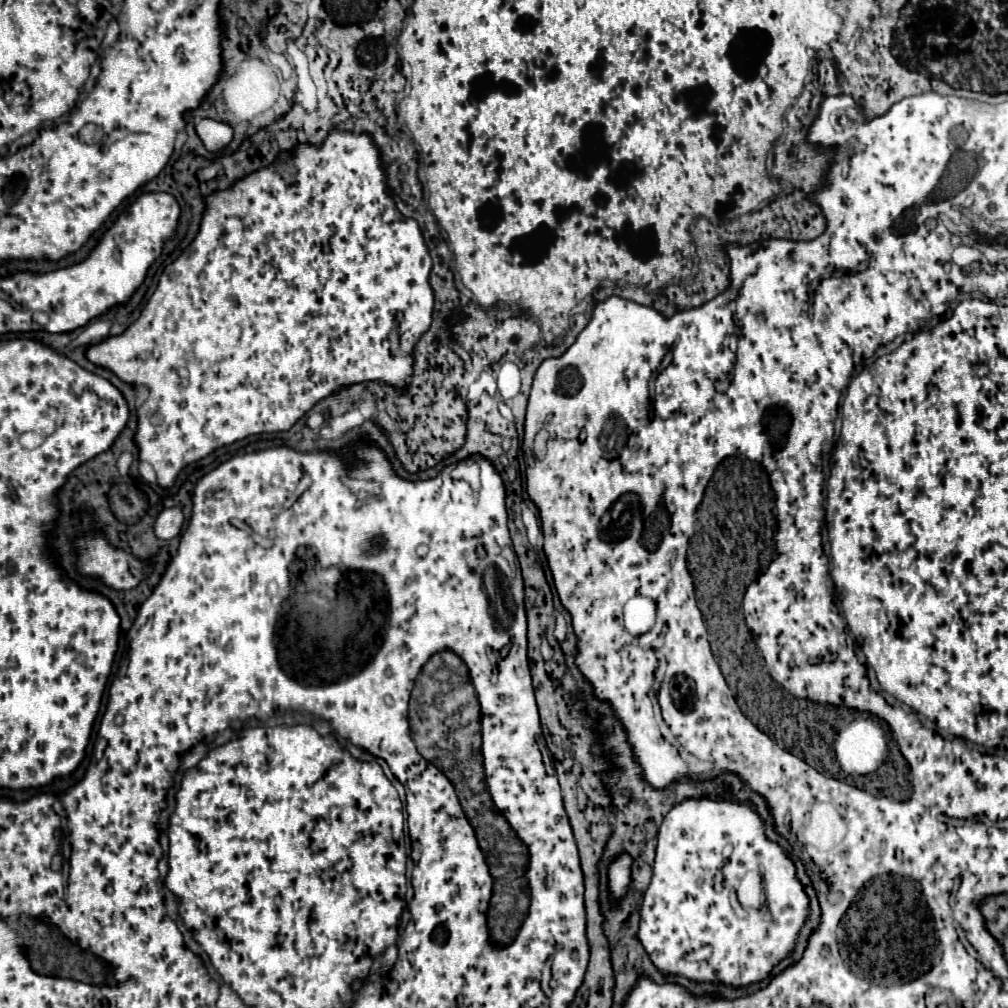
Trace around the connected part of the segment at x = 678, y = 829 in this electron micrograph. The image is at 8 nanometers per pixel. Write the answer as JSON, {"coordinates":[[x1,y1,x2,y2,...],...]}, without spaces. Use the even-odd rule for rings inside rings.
{"coordinates":[[704,798,704,800,684,800,682,804,674,806,666,814,658,830,654,874,644,894,644,902,640,910,640,932,638,932,638,938,644,950,648,952,650,960,664,974,680,974,690,980,724,982,732,986,746,986,746,984,760,982,768,978,772,968,794,950,796,936,806,916,808,916,808,896,804,894,802,884,794,876,794,864,776,842,770,842,764,836,764,824,752,806,740,806,736,802,730,802,728,798,718,798,718,800],[726,844,732,844,733,850,737,851,737,863,752,864,748,870,752,868,760,870,764,890,766,890,766,910,770,922,754,922,754,914,750,914,750,910,746,918,736,916,736,912,730,910,728,894,718,892,714,888,714,876,720,870,726,870,728,866,724,864,724,856,722,856],[704,944,712,946,712,956,706,962,686,960,688,952]]}

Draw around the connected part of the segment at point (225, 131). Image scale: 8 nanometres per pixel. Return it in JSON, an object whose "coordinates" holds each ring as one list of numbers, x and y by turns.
{"coordinates":[[202,118,196,124,196,134,200,136,200,140,204,142,204,146,210,152,222,150,232,140,232,128,228,124,216,122,216,120,208,120,208,118]]}

